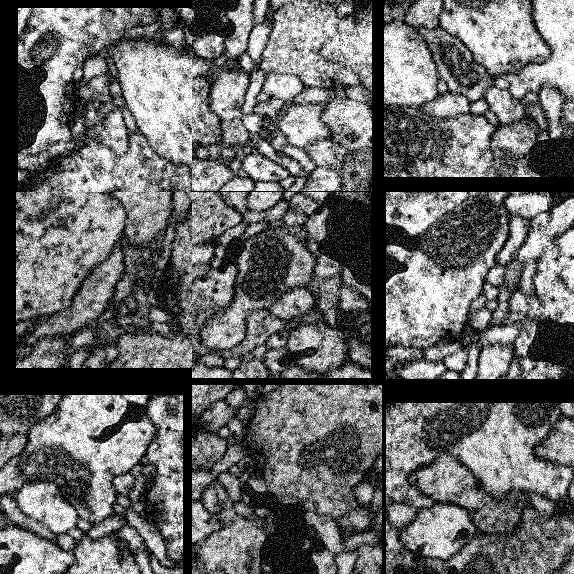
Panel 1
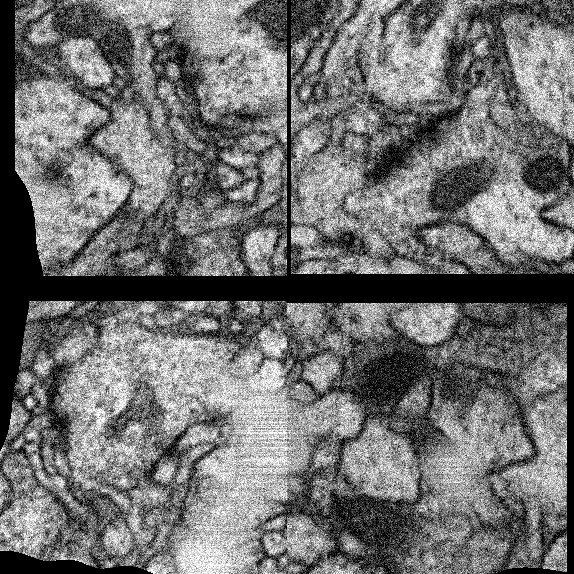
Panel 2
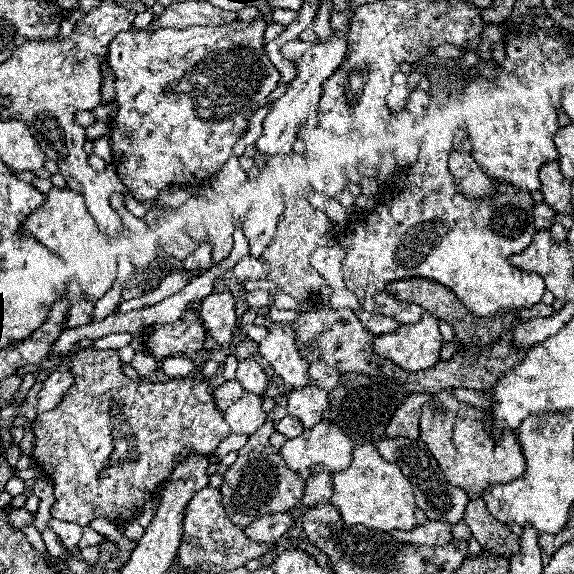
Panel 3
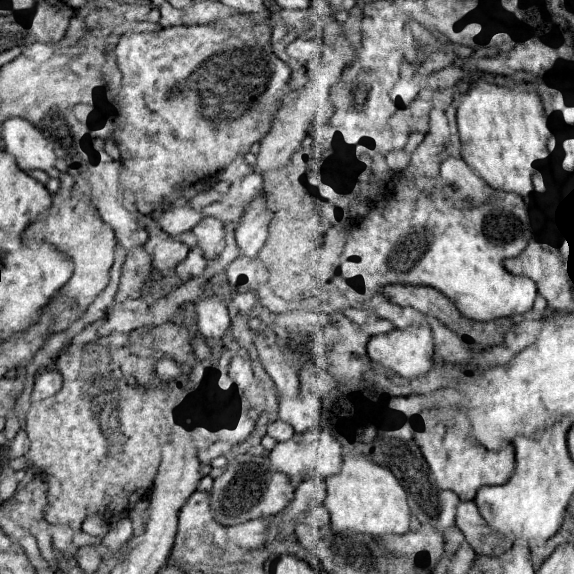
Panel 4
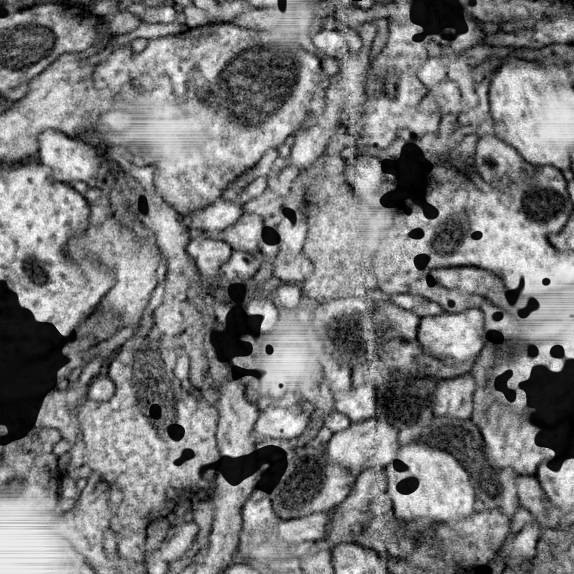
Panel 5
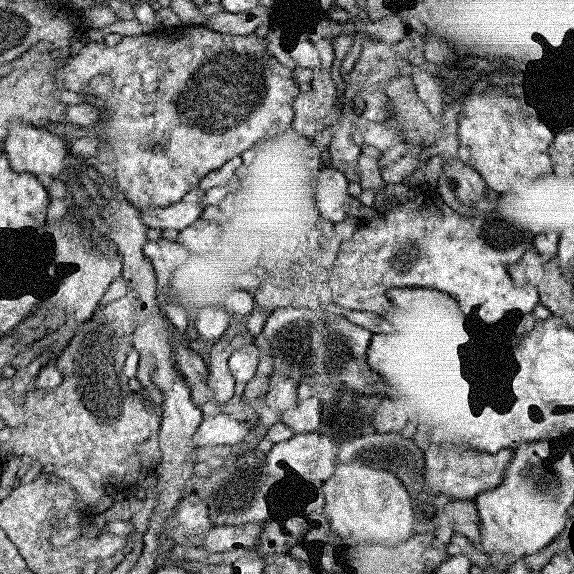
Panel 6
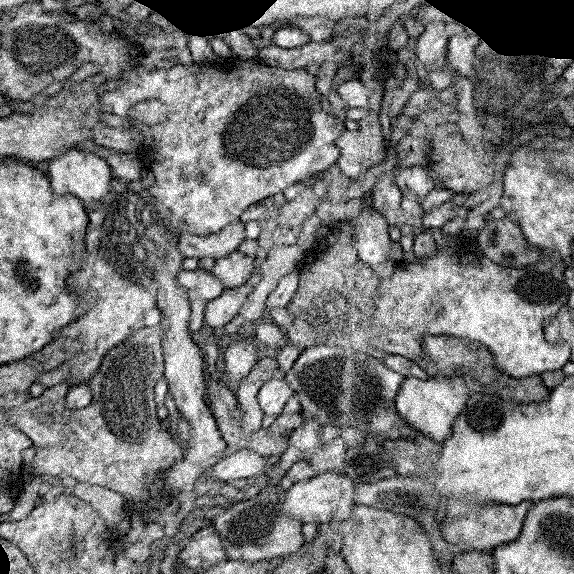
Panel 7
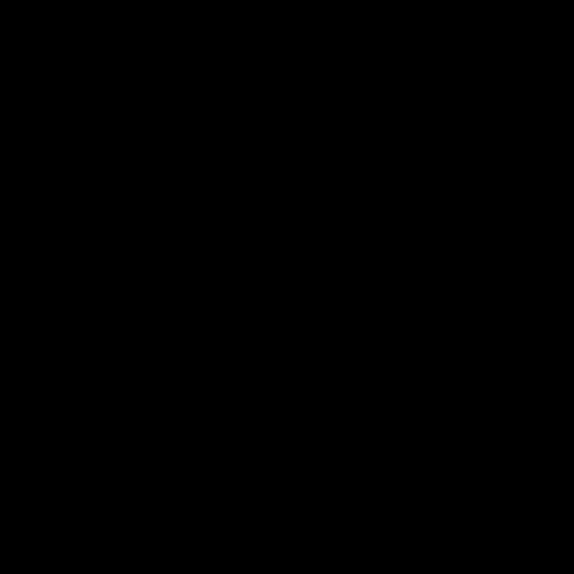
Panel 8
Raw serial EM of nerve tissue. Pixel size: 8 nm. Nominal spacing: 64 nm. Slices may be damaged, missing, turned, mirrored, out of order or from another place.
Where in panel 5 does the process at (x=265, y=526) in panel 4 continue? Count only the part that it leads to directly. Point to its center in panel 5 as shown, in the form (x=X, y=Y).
(x=313, y=527)

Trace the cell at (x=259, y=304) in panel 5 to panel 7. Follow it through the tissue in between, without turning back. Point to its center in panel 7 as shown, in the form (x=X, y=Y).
(x=241, y=357)

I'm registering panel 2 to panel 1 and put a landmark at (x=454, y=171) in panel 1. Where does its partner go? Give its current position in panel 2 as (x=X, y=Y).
(x=431, y=567)

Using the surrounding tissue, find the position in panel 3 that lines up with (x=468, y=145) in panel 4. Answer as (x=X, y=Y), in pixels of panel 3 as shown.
(x=476, y=142)

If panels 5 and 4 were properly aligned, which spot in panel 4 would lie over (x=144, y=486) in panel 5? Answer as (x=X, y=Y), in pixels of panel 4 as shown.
(x=83, y=481)

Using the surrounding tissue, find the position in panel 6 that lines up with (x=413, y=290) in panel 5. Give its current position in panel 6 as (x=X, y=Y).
(x=366, y=306)

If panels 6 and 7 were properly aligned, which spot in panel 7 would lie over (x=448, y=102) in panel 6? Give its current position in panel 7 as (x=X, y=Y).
(x=493, y=151)

